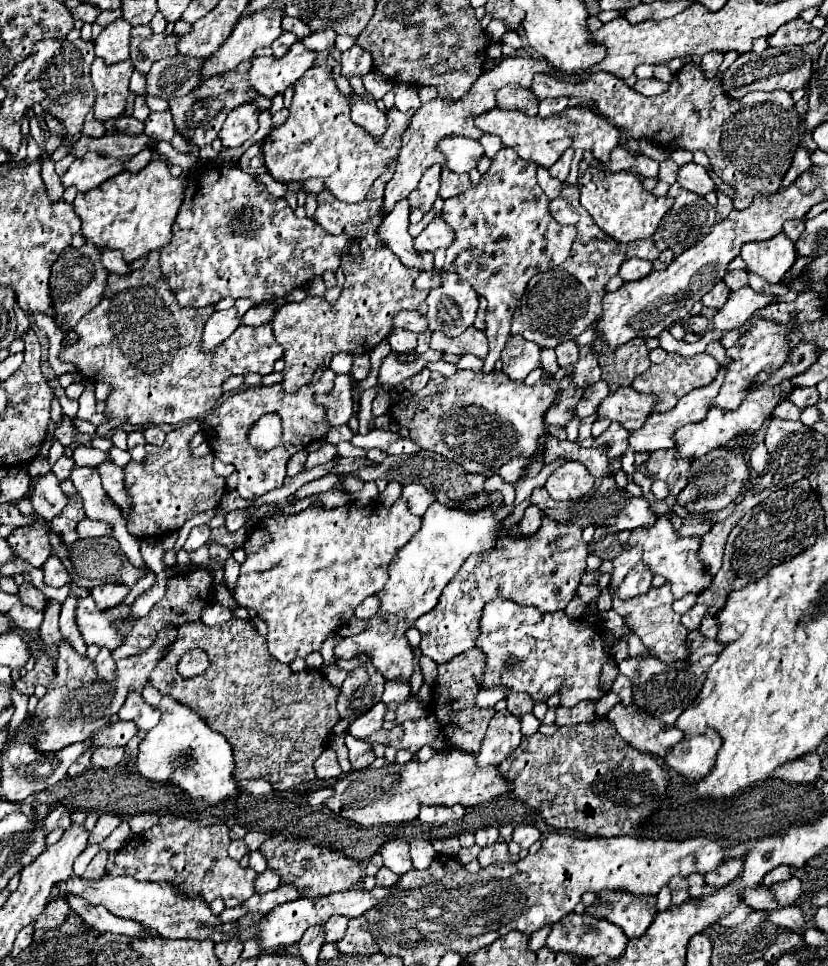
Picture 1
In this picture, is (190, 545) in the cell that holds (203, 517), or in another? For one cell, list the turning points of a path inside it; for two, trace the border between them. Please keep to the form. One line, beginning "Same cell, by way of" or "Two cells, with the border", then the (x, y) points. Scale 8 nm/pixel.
Two cells, with the border (185, 538), (189, 537), (192, 528), (195, 528), (195, 526), (203, 526), (203, 524), (207, 524)

